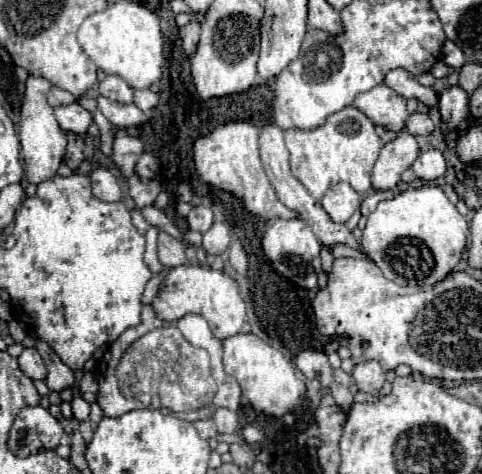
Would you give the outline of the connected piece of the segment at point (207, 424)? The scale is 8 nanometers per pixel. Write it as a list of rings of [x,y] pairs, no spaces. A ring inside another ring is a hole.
[[[212,419],[196,421],[196,423],[194,423],[194,427],[196,427],[196,431],[200,433],[200,437],[202,437],[202,439],[210,439],[210,437],[216,437],[216,435],[218,435],[216,425],[214,425],[214,421],[212,421]]]

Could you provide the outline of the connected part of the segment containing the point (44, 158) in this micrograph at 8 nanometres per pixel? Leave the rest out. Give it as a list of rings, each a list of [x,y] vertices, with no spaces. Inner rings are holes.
[[[30,75],[26,81],[26,95],[24,95],[22,117],[20,117],[20,145],[22,145],[24,163],[26,163],[26,179],[30,183],[42,183],[54,177],[66,155],[66,133],[54,119],[52,107],[46,101],[46,93],[50,87],[52,83],[42,77]]]

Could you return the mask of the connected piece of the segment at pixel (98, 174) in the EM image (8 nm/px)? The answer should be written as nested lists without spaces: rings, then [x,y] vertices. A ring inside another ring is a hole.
[[[98,167],[90,173],[92,179],[92,193],[94,197],[98,197],[100,201],[120,201],[122,191],[120,191],[120,183],[118,179],[104,167]]]

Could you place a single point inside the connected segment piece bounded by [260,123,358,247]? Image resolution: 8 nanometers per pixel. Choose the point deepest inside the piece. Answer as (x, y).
(289, 190)

